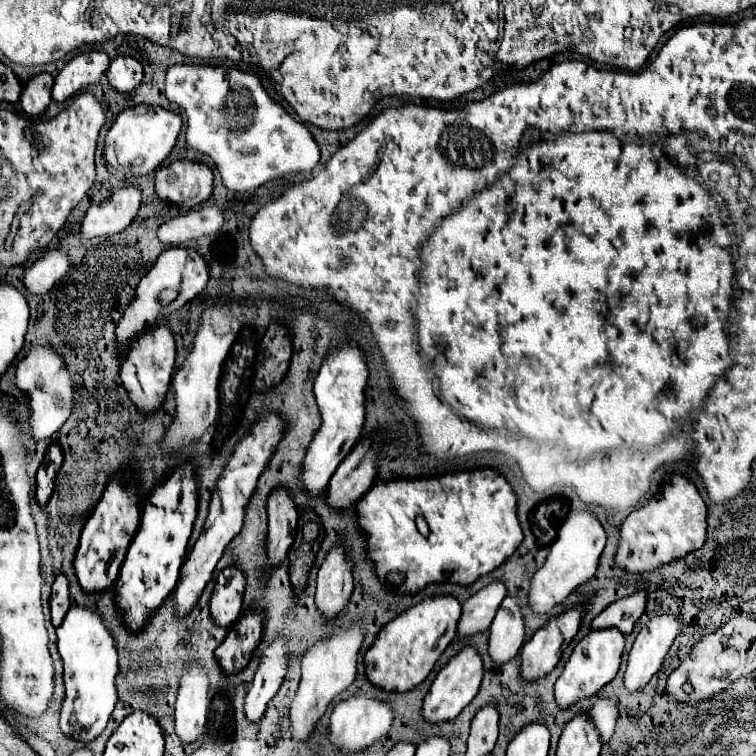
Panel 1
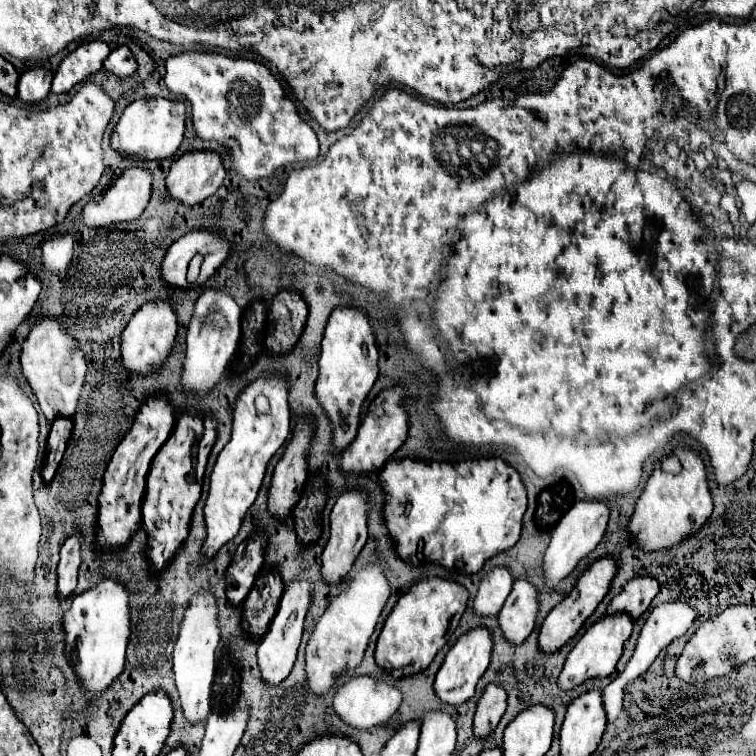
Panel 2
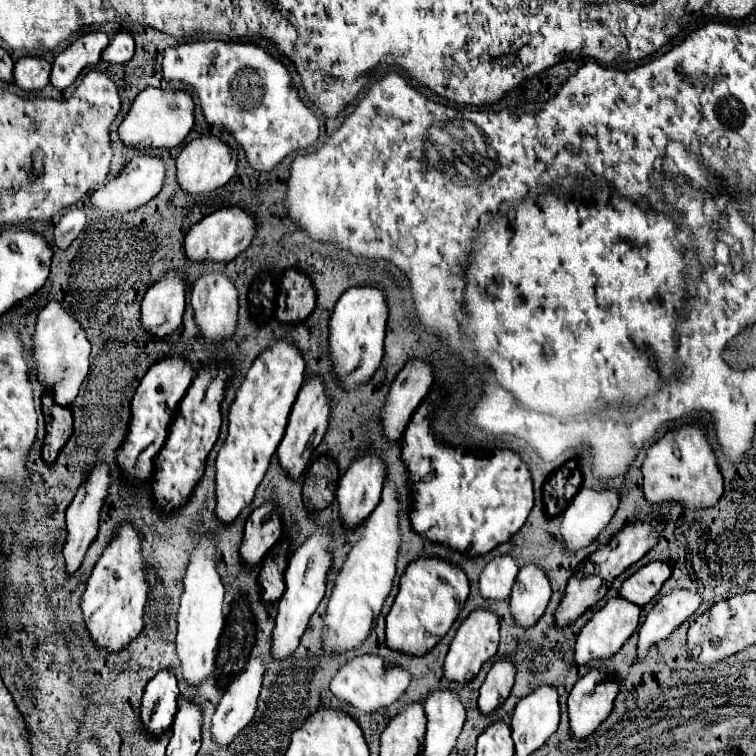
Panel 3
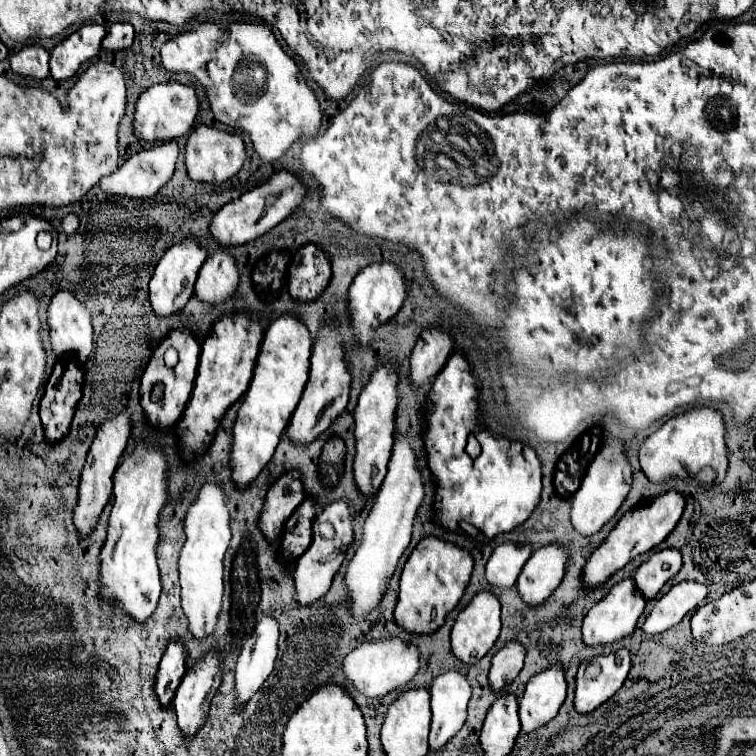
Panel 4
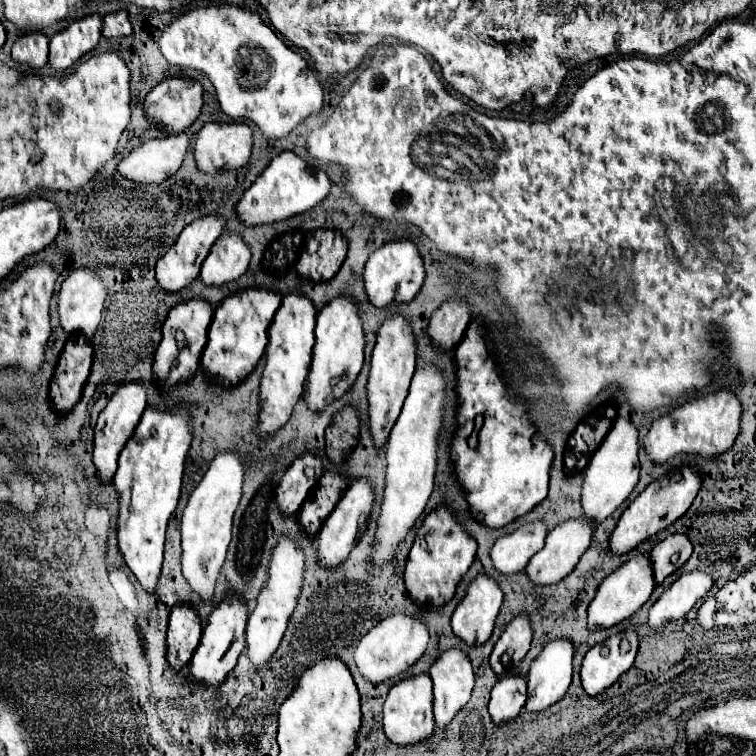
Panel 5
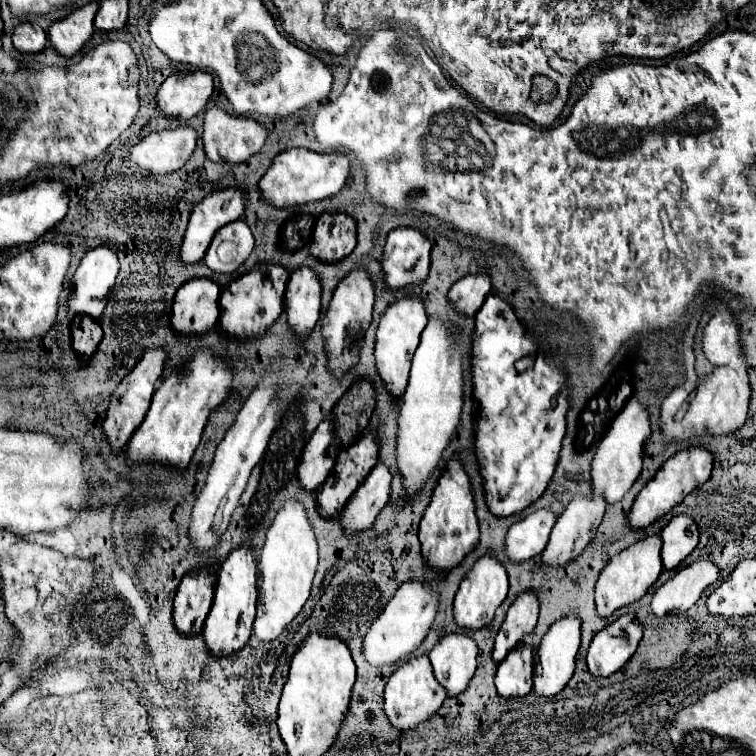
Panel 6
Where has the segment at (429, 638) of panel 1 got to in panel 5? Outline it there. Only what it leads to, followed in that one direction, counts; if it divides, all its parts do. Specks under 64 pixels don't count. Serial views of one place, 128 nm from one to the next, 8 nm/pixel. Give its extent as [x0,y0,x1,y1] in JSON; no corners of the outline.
[404,504,476,606]

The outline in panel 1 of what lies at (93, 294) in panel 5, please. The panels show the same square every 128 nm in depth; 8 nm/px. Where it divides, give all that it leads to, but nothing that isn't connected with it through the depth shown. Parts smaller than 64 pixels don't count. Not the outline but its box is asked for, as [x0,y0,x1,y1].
[16,346,74,440]

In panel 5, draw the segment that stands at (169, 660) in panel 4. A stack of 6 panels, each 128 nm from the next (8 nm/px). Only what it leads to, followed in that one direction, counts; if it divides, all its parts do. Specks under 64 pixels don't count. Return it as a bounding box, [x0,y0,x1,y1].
[168,604,202,668]

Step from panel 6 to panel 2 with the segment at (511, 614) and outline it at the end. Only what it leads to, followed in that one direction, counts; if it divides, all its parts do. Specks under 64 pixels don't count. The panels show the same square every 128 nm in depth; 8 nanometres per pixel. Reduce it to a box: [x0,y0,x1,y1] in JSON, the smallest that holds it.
[474,684,506,738]

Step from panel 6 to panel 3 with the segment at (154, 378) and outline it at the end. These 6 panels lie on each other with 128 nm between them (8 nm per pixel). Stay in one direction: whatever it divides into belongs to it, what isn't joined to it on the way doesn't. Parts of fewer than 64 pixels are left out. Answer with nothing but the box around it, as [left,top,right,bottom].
[64,462,110,574]

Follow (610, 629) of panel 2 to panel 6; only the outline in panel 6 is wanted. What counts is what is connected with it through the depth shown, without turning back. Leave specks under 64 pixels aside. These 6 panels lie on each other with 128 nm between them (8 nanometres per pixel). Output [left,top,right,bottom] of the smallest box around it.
[596,534,662,618]

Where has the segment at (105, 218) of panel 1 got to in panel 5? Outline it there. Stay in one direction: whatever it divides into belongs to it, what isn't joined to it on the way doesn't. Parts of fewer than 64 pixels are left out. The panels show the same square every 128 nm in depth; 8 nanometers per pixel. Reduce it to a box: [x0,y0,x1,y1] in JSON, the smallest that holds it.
[118,132,190,184]

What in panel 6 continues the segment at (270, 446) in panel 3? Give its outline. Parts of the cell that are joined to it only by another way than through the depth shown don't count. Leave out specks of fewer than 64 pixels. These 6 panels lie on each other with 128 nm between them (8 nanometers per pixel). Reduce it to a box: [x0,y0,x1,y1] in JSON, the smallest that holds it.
[284,264,322,334]

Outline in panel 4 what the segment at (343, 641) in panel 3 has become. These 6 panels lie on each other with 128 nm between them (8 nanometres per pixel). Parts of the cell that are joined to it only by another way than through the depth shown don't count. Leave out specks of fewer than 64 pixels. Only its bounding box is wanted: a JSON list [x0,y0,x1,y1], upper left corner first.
[346,434,424,616]

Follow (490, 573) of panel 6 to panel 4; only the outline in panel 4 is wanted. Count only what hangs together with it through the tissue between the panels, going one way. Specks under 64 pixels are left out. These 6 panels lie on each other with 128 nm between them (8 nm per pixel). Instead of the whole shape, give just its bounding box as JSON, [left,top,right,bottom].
[452,590,500,664]

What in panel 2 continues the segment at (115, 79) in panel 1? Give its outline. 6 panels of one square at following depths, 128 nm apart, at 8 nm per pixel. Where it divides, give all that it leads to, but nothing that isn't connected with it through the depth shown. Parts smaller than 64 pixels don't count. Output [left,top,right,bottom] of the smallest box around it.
[104,44,136,76]

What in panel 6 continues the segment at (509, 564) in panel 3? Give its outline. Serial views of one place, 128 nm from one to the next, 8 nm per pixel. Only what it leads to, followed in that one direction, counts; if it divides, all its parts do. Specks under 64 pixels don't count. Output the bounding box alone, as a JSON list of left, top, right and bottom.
[506,508,558,562]

